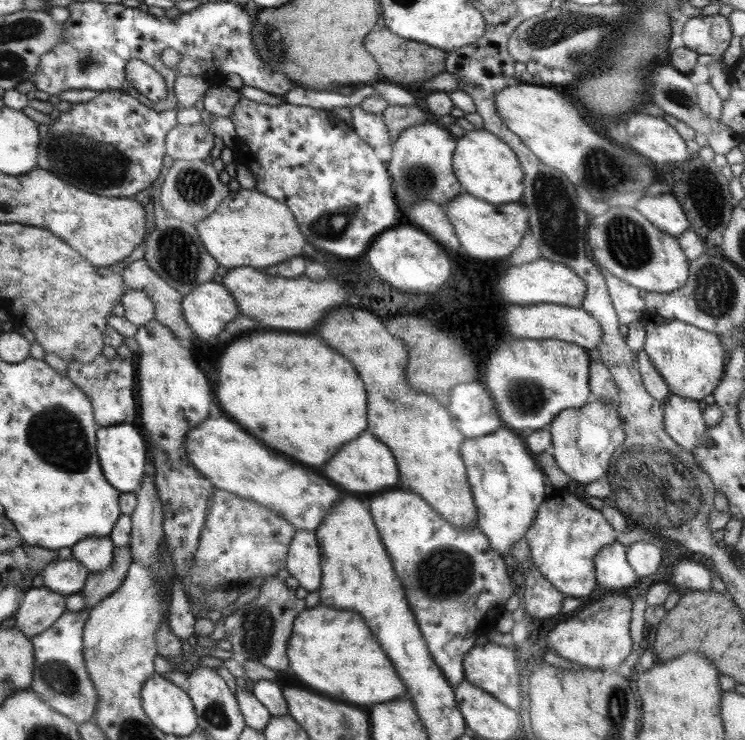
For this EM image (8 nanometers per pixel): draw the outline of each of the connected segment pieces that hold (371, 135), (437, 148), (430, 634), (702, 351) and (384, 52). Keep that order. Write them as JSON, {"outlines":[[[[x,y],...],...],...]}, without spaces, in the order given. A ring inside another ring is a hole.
{"outlines":[[[[359,105],[349,107],[349,112],[351,113],[350,125],[364,143],[373,149],[388,144],[387,129],[380,114],[371,114]]],[[[425,122],[404,128],[392,144],[391,160],[386,163],[393,198],[407,206],[420,200],[430,200],[445,208],[452,196],[463,191],[452,169],[454,141],[455,137],[448,129],[439,124]]],[[[395,490],[375,496],[369,504],[369,512],[391,558],[393,570],[403,584],[407,604],[415,616],[425,647],[453,689],[464,681],[462,662],[465,653],[473,648],[473,641],[478,636],[487,636],[495,630],[497,618],[504,611],[506,600],[513,594],[503,559],[489,546],[487,537],[482,532],[473,527],[454,527],[415,493]]],[[[646,310],[641,313],[638,320],[644,326],[642,349],[647,353],[647,358],[670,393],[696,403],[699,400],[710,400],[725,368],[725,354],[718,335],[692,327],[689,323],[661,318]]],[[[387,30],[369,32],[365,36],[365,50],[379,65],[379,72],[385,78],[396,82],[398,86],[419,86],[420,82],[428,81],[436,74],[444,71],[445,51],[427,44],[399,38]]]]}

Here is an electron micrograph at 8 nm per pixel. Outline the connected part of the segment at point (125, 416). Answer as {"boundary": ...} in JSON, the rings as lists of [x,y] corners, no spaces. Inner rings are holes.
{"boundary":[[[101,353],[89,364],[69,362],[65,367],[65,376],[71,380],[87,396],[91,404],[95,423],[98,427],[116,426],[121,422],[131,422],[135,414],[133,402],[133,374],[135,372],[135,356],[121,360],[115,356],[112,360],[103,357]]]}

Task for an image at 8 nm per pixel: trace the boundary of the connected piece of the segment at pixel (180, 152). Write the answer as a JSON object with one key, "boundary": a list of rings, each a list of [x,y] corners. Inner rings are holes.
{"boundary":[[[202,122],[175,125],[164,138],[165,155],[175,160],[209,160],[214,134]]]}

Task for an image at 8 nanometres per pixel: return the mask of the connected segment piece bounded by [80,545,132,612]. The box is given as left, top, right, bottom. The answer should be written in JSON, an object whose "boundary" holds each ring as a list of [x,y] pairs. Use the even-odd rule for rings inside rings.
{"boundary":[[[127,545],[115,547],[112,550],[112,561],[107,568],[99,572],[88,573],[83,588],[80,590],[84,596],[84,609],[87,612],[121,584],[131,560]]]}

